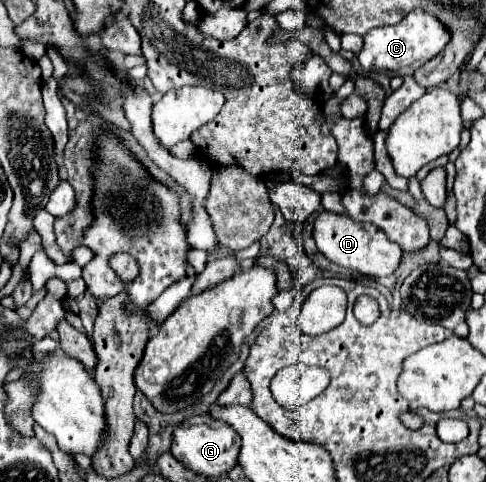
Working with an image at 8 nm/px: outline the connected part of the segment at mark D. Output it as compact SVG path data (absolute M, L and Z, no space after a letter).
M327 210L319 212L313 222L313 238L315 238L317 250L327 260L331 260L337 266L365 274L369 278L389 276L397 270L397 266L401 262L401 248L395 242L391 242L389 238L385 238L385 234L377 226L365 224L365 222L355 222L345 214L335 214L335 212L327 212Z

